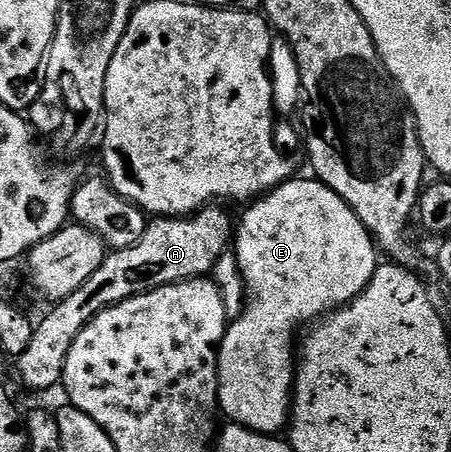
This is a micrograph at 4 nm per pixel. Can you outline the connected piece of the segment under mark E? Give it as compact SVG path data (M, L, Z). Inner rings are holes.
M289 178L283 184L277 186L277 188L273 188L271 192L251 201L245 208L248 209L245 210L244 217L238 220L234 228L234 255L236 264L240 268L240 279L244 281L246 303L243 305L239 315L229 323L224 333L224 341L221 342L218 349L218 359L220 361L218 408L223 415L224 412L228 415L227 419L231 423L240 424L243 428L249 428L255 432L276 434L285 427L290 418L292 390L294 387L294 344L292 348L292 335L295 334L296 327L299 324L306 323L307 320L313 319L312 321L315 321L325 314L331 314L336 309L343 308L344 305L349 304L356 296L359 296L363 292L364 287L372 281L376 273L378 267L378 259L376 260L378 245L372 239L372 234L368 231L368 227L358 218L358 214L354 214L352 207L337 192L330 190L321 180L315 178L309 178L309 180Z

